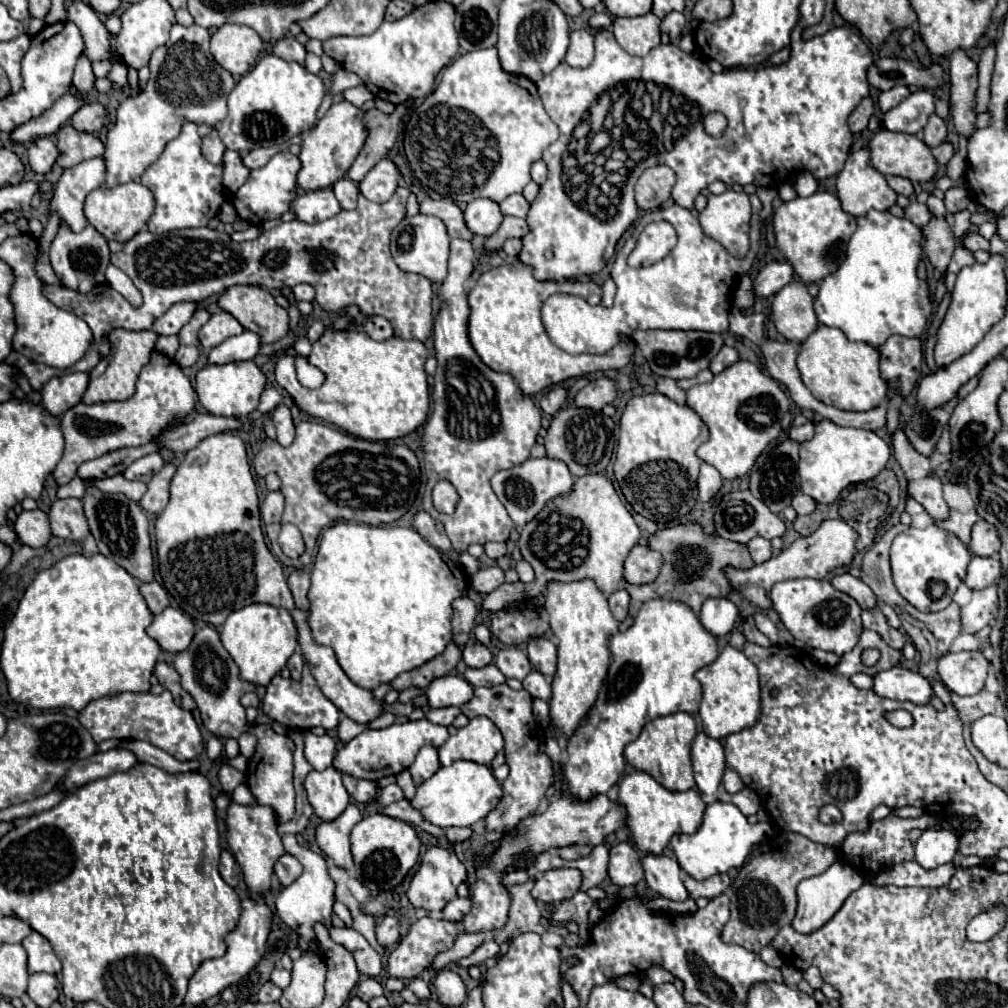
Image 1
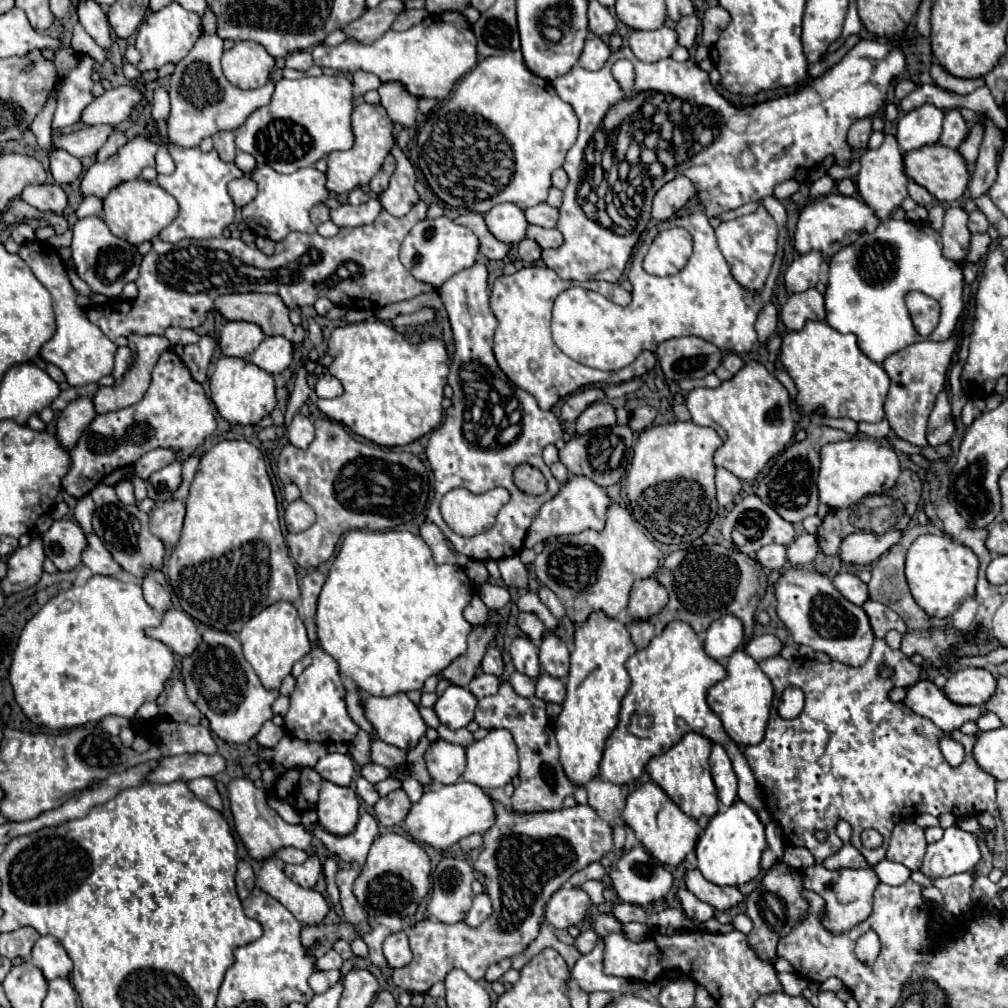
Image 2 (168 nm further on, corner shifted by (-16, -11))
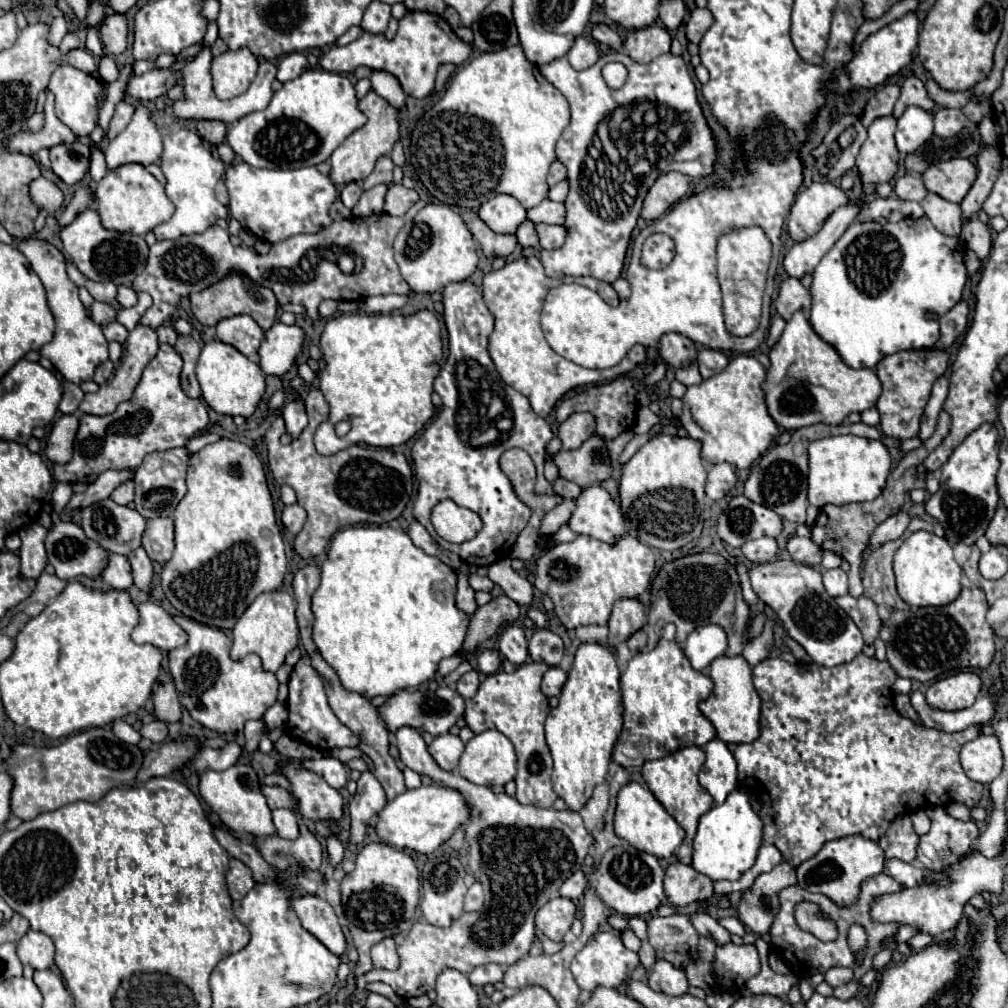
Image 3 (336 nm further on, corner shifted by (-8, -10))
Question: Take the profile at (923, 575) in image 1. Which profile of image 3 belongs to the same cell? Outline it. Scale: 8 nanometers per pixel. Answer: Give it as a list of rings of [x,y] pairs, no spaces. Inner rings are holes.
[[[916,531],[900,545],[894,555],[894,573],[898,593],[910,607],[944,607],[962,591],[962,567],[954,561],[952,547],[944,537],[928,531]]]

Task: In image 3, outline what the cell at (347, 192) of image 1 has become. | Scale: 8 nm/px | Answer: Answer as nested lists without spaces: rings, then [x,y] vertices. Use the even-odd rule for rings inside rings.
[[[350,183],[350,185],[346,185],[344,189],[342,189],[342,203],[346,205],[346,207],[354,207],[356,205],[356,201],[358,201],[358,197],[360,197],[360,193],[362,193],[362,189],[360,189],[360,185],[358,183]]]

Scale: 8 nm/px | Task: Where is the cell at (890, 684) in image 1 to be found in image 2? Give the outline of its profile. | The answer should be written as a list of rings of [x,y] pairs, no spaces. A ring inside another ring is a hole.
[[[928,680],[914,684],[908,690],[904,704],[912,712],[916,712],[924,718],[930,718],[946,734],[960,730],[966,722],[976,722],[984,712],[980,706],[958,706],[958,704],[950,702],[944,696],[944,692]]]

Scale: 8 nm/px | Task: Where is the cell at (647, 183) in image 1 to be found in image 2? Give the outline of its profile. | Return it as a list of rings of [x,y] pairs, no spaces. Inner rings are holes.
[[[676,176],[656,192],[652,204],[652,218],[658,222],[672,218],[694,194],[694,184],[686,176]]]

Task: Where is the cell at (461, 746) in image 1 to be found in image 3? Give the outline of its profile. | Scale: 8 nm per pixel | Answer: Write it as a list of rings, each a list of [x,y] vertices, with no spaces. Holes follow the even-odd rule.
[[[500,731],[474,735],[466,743],[456,773],[490,789],[506,785],[516,775],[516,753],[510,739]]]

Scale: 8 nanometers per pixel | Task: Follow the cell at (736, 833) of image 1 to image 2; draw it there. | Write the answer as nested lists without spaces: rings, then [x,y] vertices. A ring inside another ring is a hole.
[[[736,800],[736,804],[732,804],[732,808],[728,808],[726,812],[714,814],[706,830],[700,834],[696,844],[698,870],[706,880],[714,884],[742,886],[760,874],[760,856],[764,850],[766,850],[764,824],[748,804]]]

